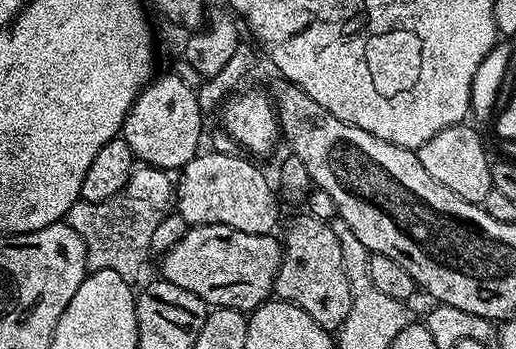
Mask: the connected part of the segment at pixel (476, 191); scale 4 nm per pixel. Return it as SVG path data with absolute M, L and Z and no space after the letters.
M468 123L451 125L438 131L434 139L426 139L426 143L422 143L418 152L422 167L426 167L427 173L434 175L434 179L442 183L442 187L450 187L454 195L475 205L480 205L486 199L486 195L490 195L493 189L491 181L493 162L488 159L479 131L471 129Z

